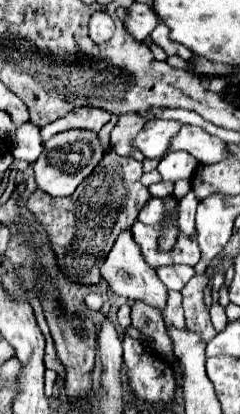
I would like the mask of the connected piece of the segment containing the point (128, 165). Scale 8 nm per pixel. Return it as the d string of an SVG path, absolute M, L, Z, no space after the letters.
M110 150L72 196L52 198L42 190L30 194L26 206L46 226L58 266L68 278L80 284L96 284L100 280L100 264L114 240L122 230L130 230L142 206L152 198L148 188L140 182L142 174L142 162L132 156L118 156Z

